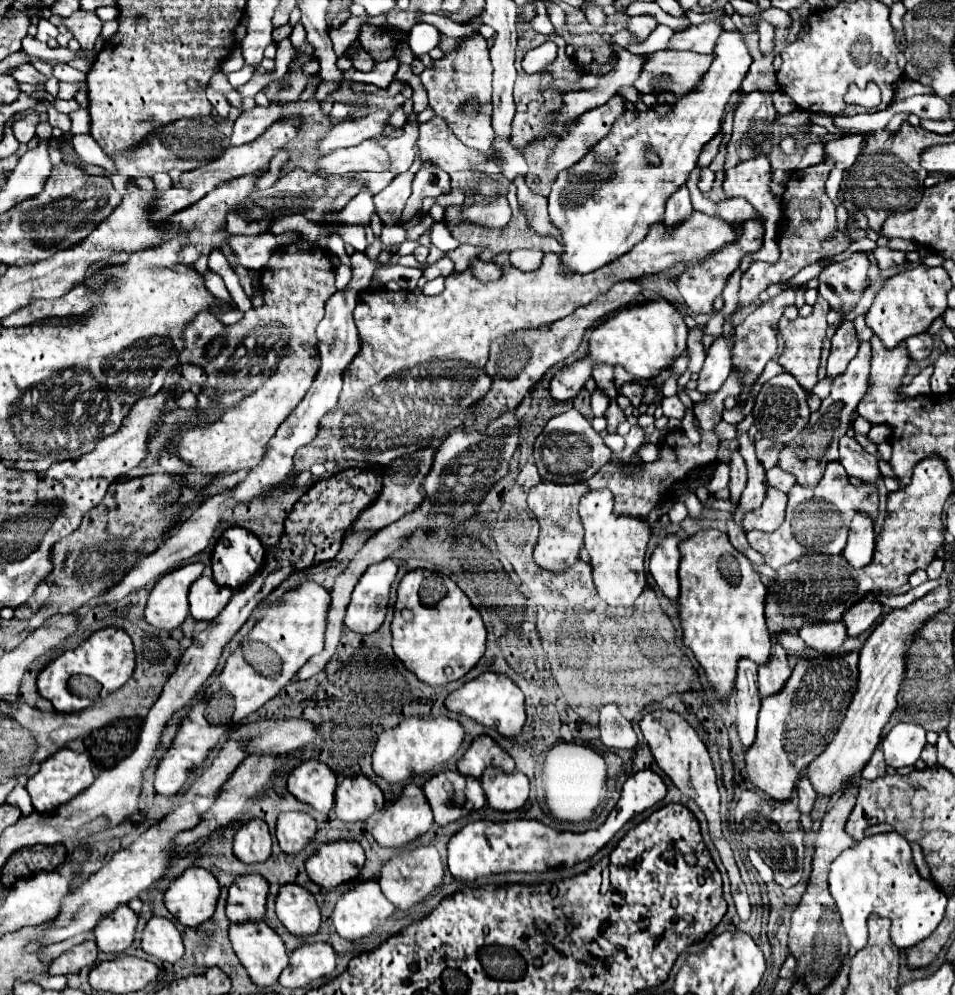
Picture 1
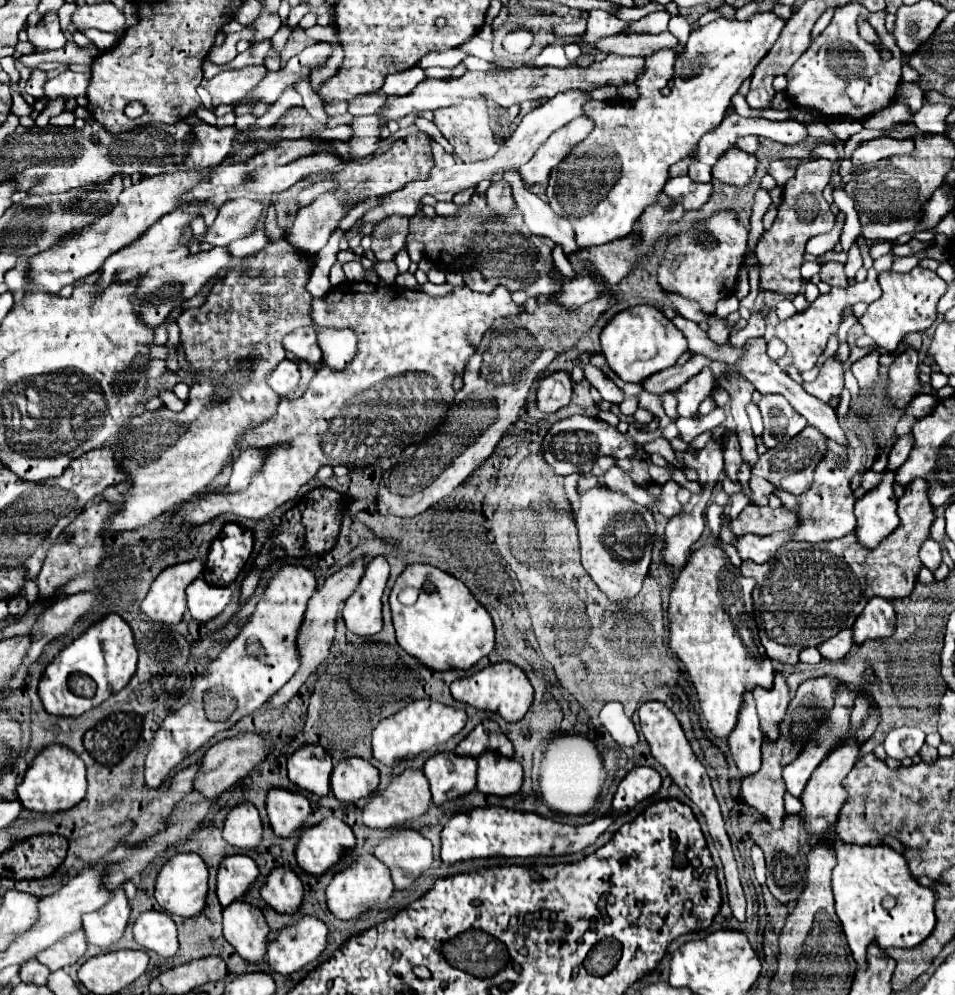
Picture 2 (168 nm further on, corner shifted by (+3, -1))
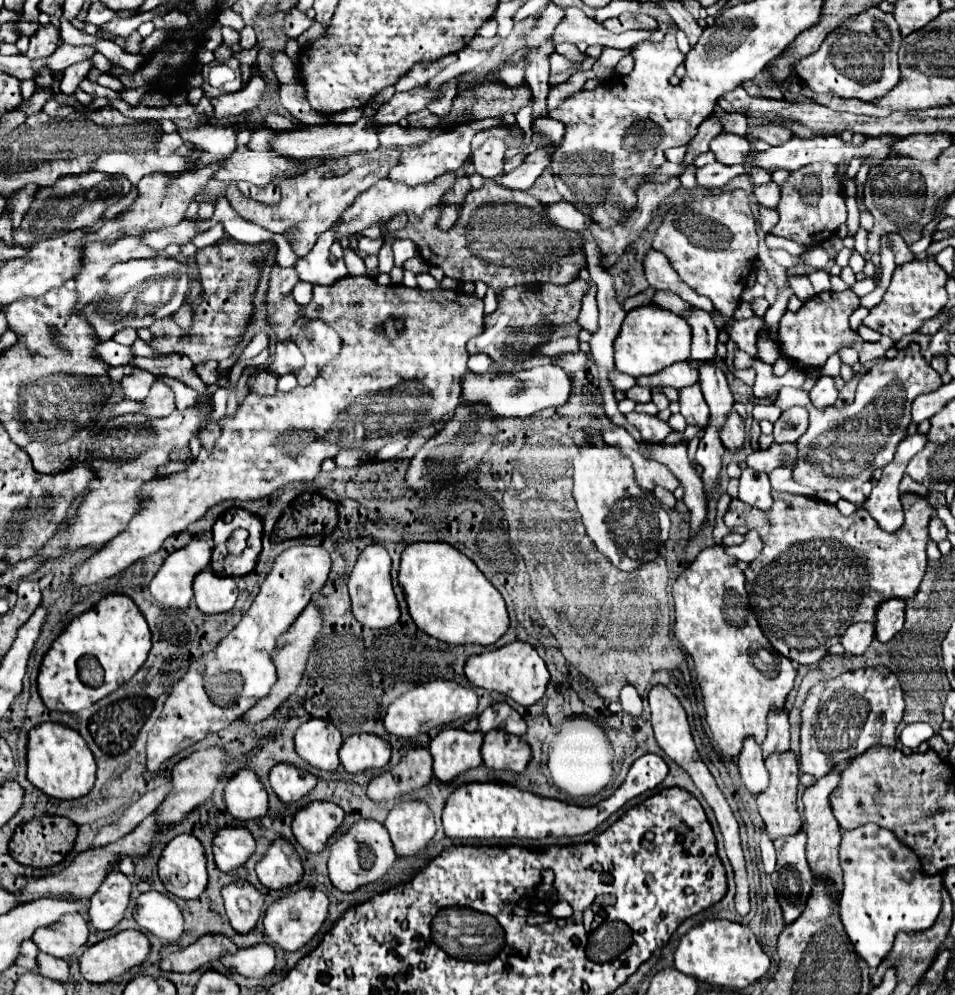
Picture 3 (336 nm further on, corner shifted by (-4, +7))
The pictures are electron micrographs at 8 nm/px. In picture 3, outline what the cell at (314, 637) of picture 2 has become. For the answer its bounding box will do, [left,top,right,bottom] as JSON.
[241,604,323,724]

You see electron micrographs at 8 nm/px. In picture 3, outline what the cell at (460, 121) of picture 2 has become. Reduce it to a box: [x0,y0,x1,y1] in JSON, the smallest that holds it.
[473,138,507,178]

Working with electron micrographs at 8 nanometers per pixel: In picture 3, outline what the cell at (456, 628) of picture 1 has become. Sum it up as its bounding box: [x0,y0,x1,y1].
[399,542,509,644]

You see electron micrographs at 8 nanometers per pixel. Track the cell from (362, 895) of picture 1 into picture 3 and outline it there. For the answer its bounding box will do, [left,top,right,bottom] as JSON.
[329,820,397,892]

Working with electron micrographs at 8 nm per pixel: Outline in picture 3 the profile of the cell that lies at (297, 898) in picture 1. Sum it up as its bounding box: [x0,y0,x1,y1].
[255,838,303,890]

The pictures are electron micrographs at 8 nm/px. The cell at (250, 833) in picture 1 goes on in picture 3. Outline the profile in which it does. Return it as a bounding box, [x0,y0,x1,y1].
[223,768,267,820]

